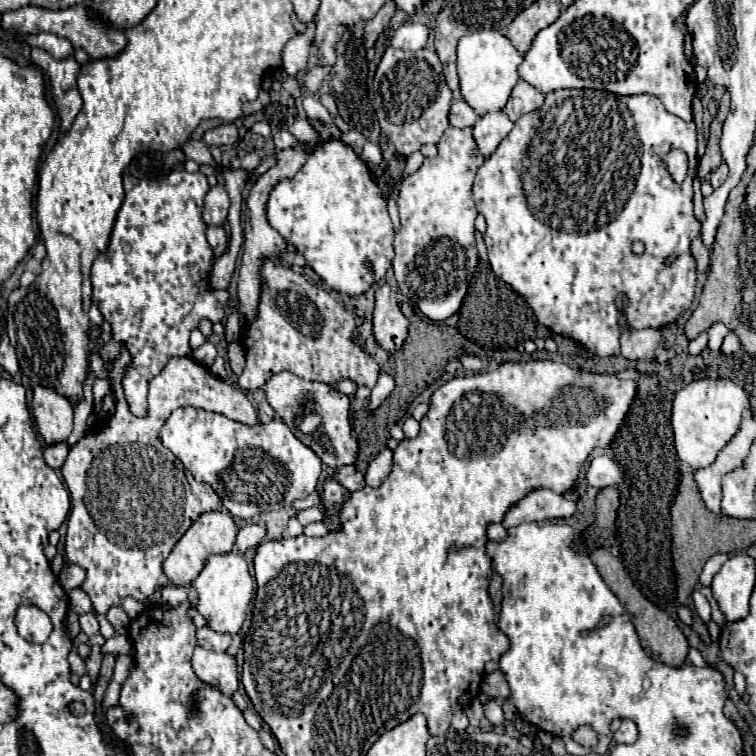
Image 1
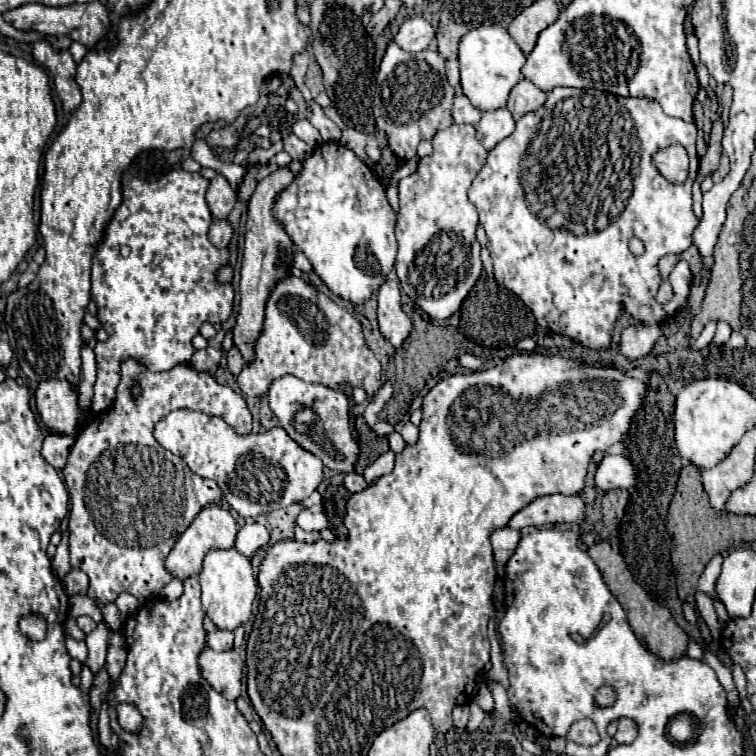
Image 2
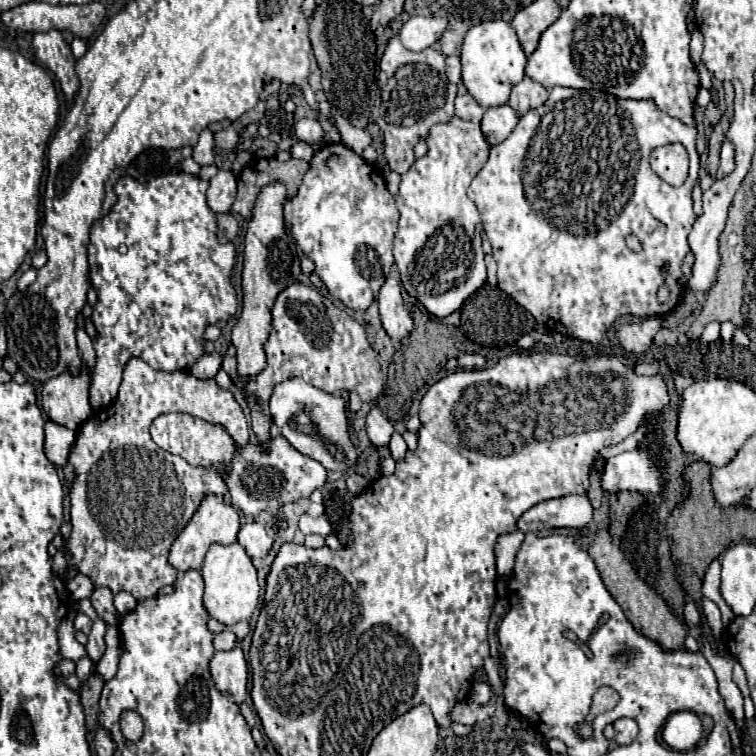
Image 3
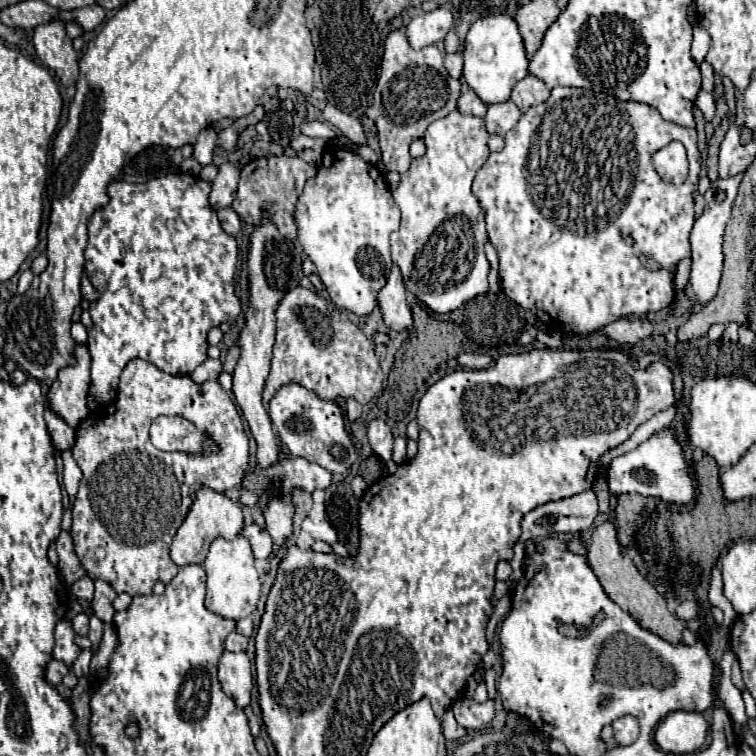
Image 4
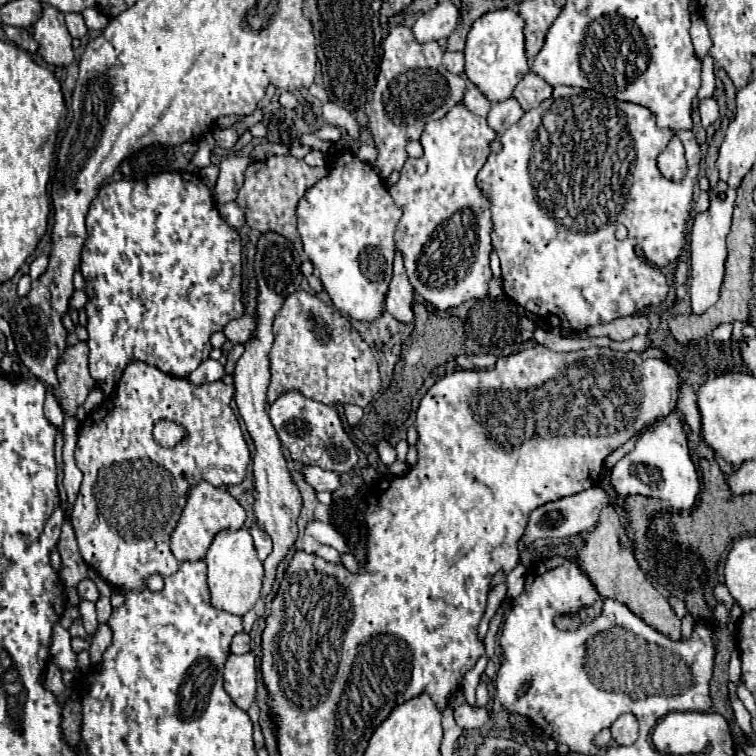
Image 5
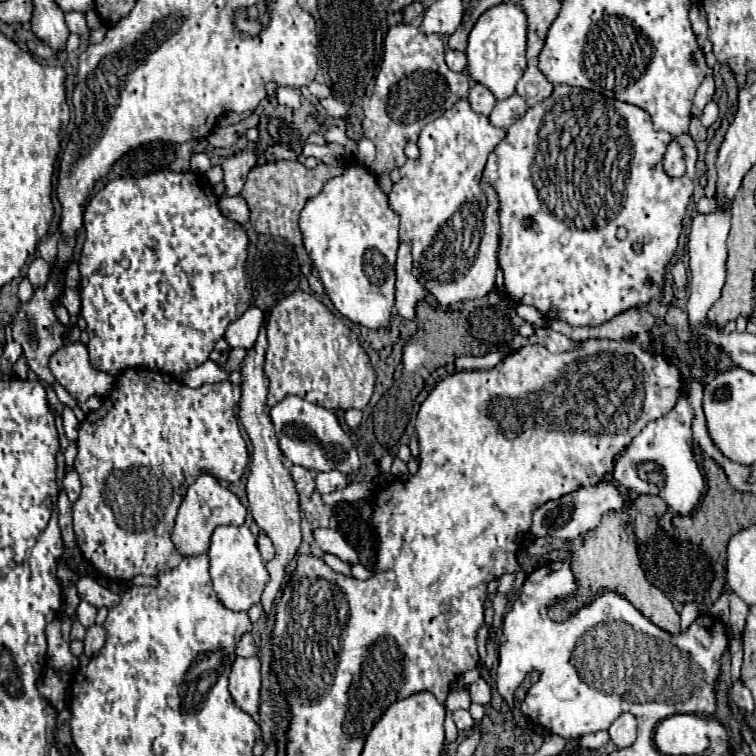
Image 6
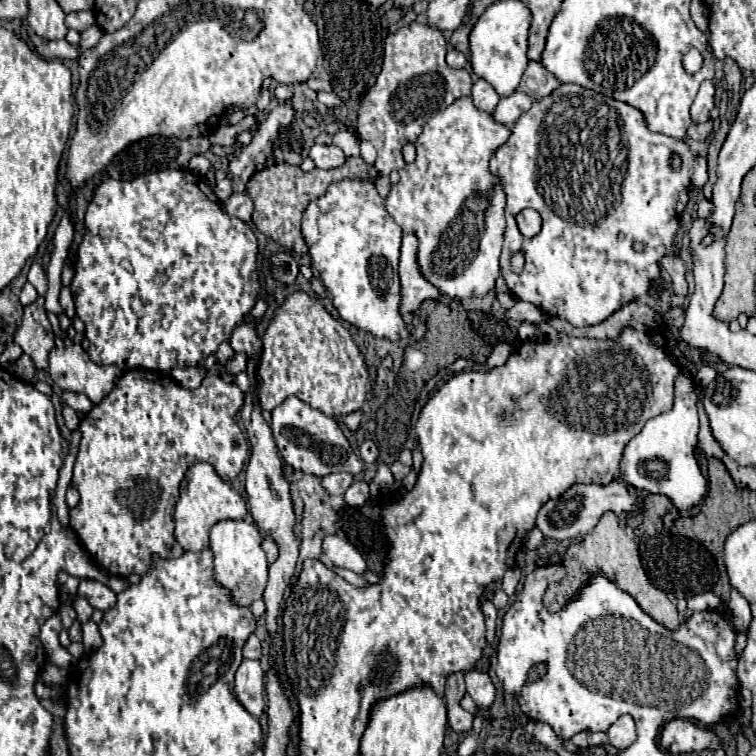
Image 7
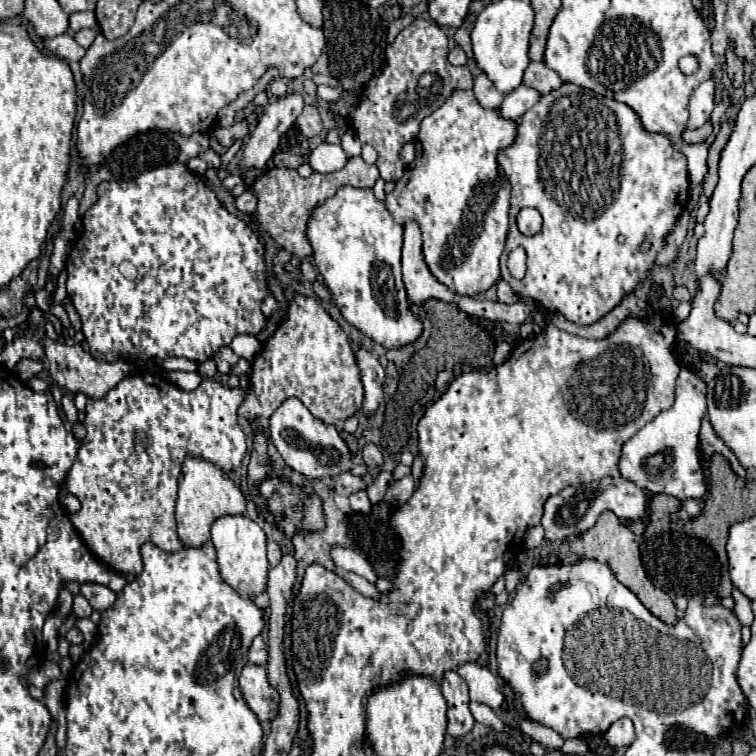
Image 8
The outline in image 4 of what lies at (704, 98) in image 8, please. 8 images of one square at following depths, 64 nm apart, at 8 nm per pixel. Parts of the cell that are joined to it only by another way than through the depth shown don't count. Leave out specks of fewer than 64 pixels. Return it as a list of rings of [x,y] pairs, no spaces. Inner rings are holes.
[[[704,60],[700,64],[700,70],[702,70],[702,90],[712,92],[714,90],[714,70],[712,70],[712,66]]]

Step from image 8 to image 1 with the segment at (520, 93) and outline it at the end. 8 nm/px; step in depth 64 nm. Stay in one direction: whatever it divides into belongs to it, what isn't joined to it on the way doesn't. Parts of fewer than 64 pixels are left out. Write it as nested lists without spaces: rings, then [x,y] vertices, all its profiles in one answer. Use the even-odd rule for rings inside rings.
[[[504,110],[490,112],[478,118],[478,122],[474,124],[474,140],[484,158],[488,158],[496,150],[496,146],[510,134],[512,128],[514,124]]]

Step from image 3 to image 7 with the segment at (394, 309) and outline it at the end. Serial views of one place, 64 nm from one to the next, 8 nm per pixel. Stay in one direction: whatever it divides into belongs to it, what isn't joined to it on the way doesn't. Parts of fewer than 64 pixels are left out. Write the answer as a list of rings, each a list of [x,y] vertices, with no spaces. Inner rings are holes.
[[[406,232],[400,248],[400,282],[402,282],[402,312],[414,312],[428,298],[442,298],[442,292],[422,274],[418,264],[416,232]]]

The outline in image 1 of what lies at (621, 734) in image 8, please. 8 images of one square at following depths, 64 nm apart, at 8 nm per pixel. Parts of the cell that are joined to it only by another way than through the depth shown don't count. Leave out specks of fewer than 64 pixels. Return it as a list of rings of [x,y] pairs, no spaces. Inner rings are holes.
[[[622,720],[622,726],[614,732],[614,740],[622,744],[632,744],[638,738],[636,724],[632,720]]]

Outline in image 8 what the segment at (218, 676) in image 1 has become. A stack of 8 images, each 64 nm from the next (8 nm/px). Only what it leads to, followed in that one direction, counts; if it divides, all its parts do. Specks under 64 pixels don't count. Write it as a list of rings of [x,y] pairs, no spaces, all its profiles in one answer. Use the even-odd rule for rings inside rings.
[[[248,664],[240,676],[240,688],[246,698],[246,704],[258,716],[260,722],[270,722],[276,718],[280,696],[274,686],[268,682],[268,672],[264,666]]]

